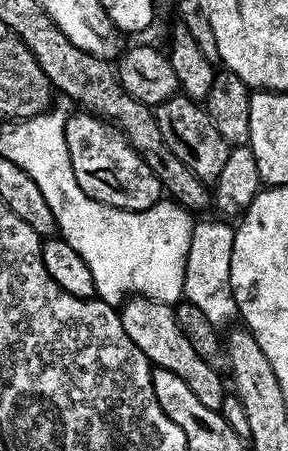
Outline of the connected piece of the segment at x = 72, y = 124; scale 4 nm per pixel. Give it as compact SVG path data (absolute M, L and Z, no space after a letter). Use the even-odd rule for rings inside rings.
M78 111L75 117L74 114L67 116L66 142L76 183L80 183L80 187L92 199L132 212L144 211L163 200L164 190L160 179L156 179L152 167L140 159L138 152L113 123L92 113Z

